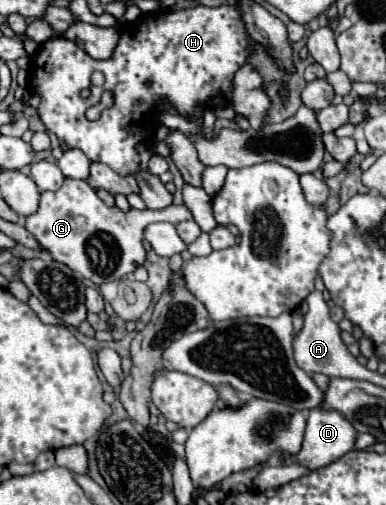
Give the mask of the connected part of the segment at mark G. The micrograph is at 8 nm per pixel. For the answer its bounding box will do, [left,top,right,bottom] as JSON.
[25,179,193,285]

